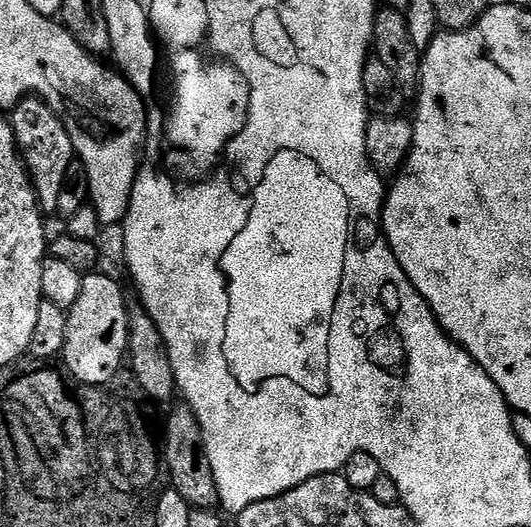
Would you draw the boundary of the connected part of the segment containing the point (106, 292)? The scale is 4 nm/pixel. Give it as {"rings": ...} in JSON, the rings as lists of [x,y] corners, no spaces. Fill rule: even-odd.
{"rings":[[[88,273],[83,276],[81,293],[67,311],[67,333],[61,356],[61,362],[67,366],[66,374],[76,384],[88,387],[110,384],[118,376],[115,374],[122,363],[124,366],[128,354],[129,299],[123,296],[123,287],[117,280],[99,274]]]}

